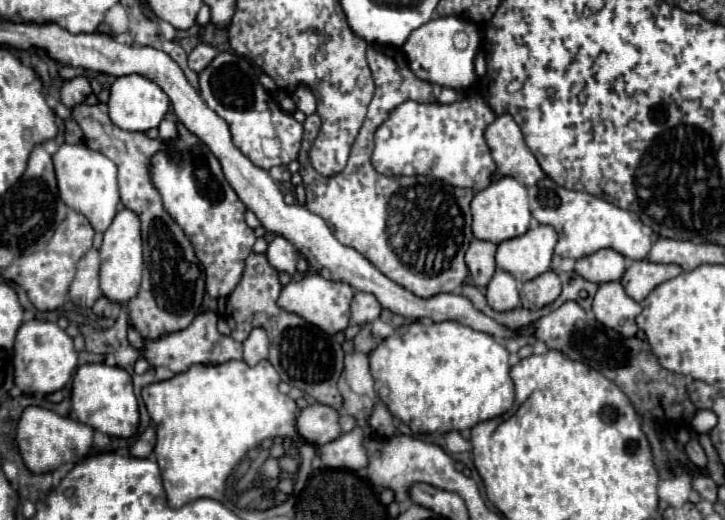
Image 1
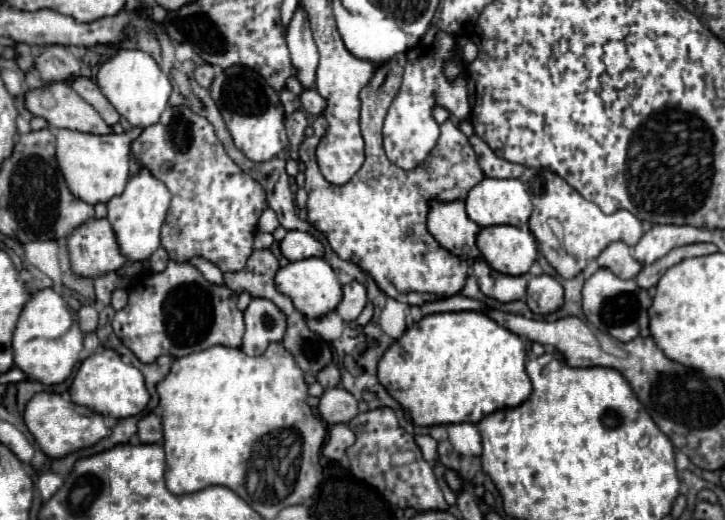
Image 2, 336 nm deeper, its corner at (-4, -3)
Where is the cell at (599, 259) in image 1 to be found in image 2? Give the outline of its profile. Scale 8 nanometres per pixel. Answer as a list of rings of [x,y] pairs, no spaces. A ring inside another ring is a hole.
[[[615,242],[613,246],[607,246],[599,258],[597,258],[599,268],[607,268],[619,278],[635,278],[641,272],[641,262],[637,262],[631,254],[631,248],[625,246],[623,242]]]

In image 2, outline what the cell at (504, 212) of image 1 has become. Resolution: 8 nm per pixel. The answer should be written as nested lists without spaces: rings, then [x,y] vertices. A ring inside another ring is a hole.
[[[483,178],[471,192],[469,198],[465,200],[467,204],[467,214],[469,218],[479,224],[481,228],[487,226],[499,226],[499,224],[509,224],[509,226],[525,226],[531,216],[531,198],[525,190],[525,186],[519,180],[497,180],[497,178]]]

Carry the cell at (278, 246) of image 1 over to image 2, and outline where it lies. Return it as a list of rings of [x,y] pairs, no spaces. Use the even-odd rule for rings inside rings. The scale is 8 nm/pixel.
[[[293,230],[293,232],[287,232],[287,236],[281,240],[281,254],[289,262],[297,262],[297,260],[311,258],[311,256],[319,258],[323,256],[323,244],[307,232]]]

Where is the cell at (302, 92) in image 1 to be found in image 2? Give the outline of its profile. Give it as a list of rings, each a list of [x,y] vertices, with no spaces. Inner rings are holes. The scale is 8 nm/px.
[[[295,10],[295,16],[289,24],[287,32],[287,46],[291,52],[291,62],[297,70],[297,80],[305,90],[313,88],[315,84],[315,70],[317,70],[317,46],[311,36],[311,28],[307,22],[307,14],[303,10]]]

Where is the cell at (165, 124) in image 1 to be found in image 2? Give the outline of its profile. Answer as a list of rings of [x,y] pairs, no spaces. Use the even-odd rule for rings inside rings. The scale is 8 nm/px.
[[[132,127],[130,131],[111,136],[93,136],[71,130],[53,132],[57,138],[57,164],[73,196],[87,204],[99,204],[109,202],[113,196],[119,196],[125,190],[129,180],[129,142],[137,139],[142,129]]]

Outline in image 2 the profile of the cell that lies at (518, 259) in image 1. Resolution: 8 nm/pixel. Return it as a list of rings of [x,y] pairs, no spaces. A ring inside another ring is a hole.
[[[489,226],[481,228],[477,246],[497,272],[509,276],[523,276],[537,260],[537,238],[529,228],[517,226]]]

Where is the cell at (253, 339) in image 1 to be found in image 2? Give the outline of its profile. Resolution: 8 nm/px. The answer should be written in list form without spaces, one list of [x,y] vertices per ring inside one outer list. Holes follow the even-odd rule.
[[[253,298],[245,310],[245,334],[241,350],[247,356],[261,356],[271,342],[279,342],[285,334],[285,316],[273,302]]]

